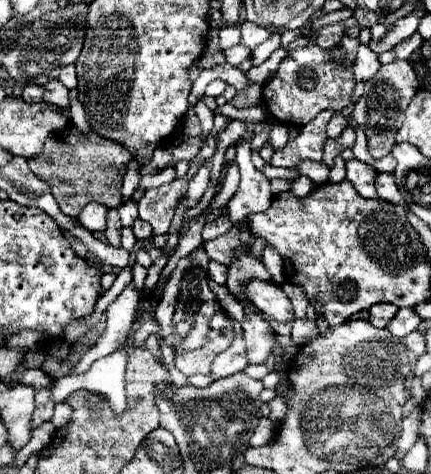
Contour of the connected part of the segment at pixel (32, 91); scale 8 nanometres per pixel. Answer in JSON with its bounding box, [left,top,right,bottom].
[22,84,44,103]

